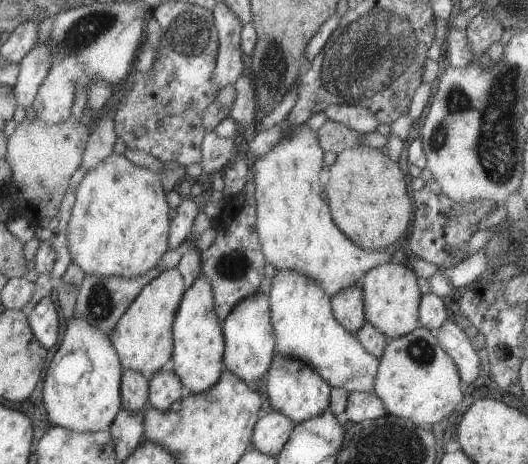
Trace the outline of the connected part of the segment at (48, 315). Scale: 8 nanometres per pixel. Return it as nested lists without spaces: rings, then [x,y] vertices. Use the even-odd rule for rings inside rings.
[[[50,296],[33,305],[27,319],[35,337],[45,349],[51,349],[59,341],[59,311]]]

